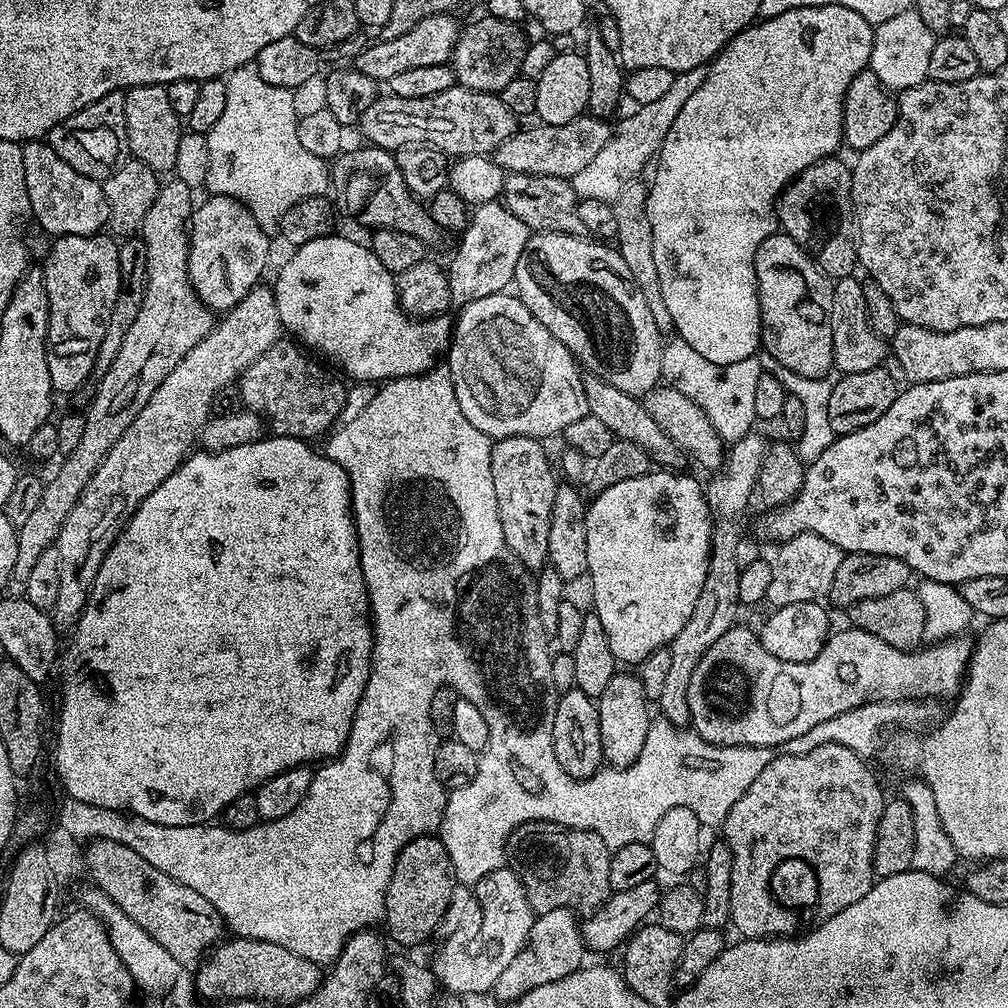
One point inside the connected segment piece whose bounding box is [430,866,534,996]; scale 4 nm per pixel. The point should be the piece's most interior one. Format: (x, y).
(505, 919)

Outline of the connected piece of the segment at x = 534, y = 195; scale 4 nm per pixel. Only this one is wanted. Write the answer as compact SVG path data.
M510 172L504 178L502 203L518 222L522 222L529 233L561 232L567 236L587 237L586 226L582 226L582 218L576 211L580 205L571 179L562 176L547 176L546 174L522 174Z

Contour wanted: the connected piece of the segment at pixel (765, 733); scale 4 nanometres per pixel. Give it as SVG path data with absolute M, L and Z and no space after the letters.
M734 626L729 632L722 634L722 638L718 638L718 642L714 642L714 646L710 646L710 650L706 650L706 654L702 654L698 666L694 666L694 674L690 674L690 682L688 683L688 710L690 713L691 727L699 733L706 742L720 744L724 748L726 746L754 746L755 748L775 749L777 747L776 744L788 746L802 734L814 730L814 726L818 726L822 722L826 722L830 718L834 718L843 712L849 712L855 708L860 708L864 704L909 702L908 700L912 700L911 702L920 702L928 698L924 696L953 695L952 697L955 697L957 693L961 691L968 671L968 661L972 659L973 645L971 643L967 644L964 638L949 638L939 642L932 642L923 650L905 650L902 648L895 648L886 642L882 642L882 638L874 638L874 634L866 634L866 630L858 630L851 626L845 626L841 632L833 631L831 635L829 635L828 641L824 643L822 650L818 654L818 658L814 658L805 664L802 662L782 662L782 658L774 658L774 654L770 654L764 649L759 635L757 635L753 629L751 632L748 628L740 627L741 626Z

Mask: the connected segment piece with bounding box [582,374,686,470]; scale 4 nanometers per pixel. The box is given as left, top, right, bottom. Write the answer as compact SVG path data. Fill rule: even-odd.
M591 374L584 376L582 390L586 390L588 415L603 422L606 430L610 430L615 439L629 440L642 446L642 450L646 450L646 454L652 459L653 465L659 466L661 469L683 469L684 460L686 461L685 453L681 452L680 447L664 433L662 426L658 426L658 422L654 422L654 418L650 418L650 414L646 414L643 403L637 397L626 394L622 390L618 390L618 386L610 386L610 382L600 380Z

